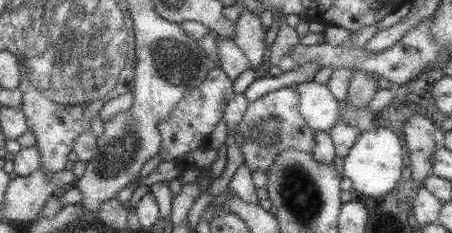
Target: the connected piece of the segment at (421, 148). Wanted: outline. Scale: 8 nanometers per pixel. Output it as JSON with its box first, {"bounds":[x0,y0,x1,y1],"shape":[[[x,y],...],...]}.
{"bounds":[403,114,435,185],"shape":[[[413,114],[403,121],[403,138],[405,148],[409,153],[409,168],[411,168],[411,178],[419,185],[432,173],[432,155],[435,150],[435,132],[433,124],[419,116]]]}

